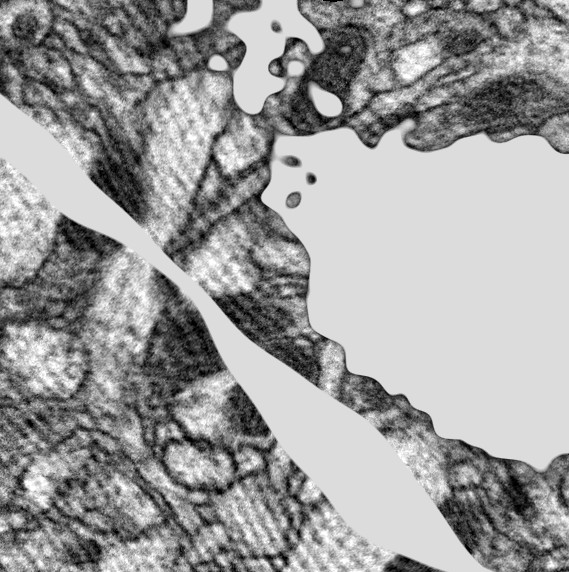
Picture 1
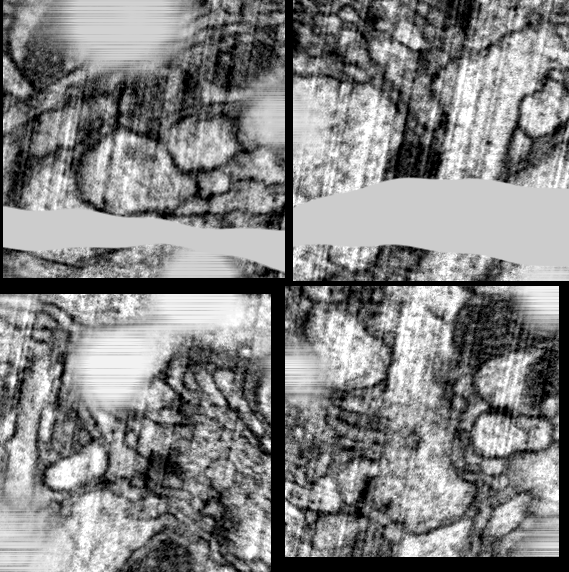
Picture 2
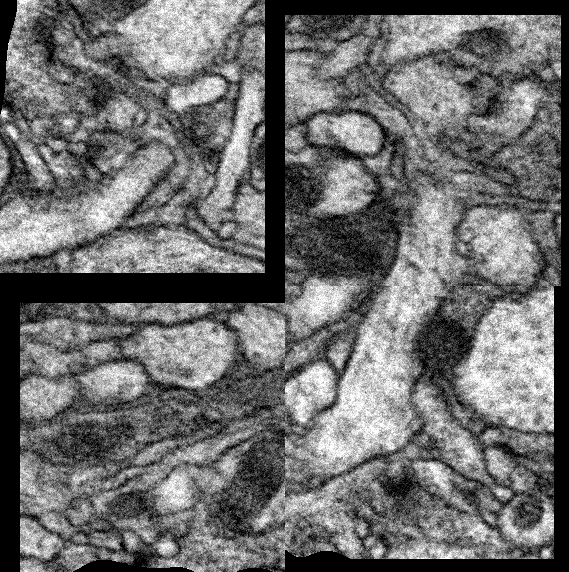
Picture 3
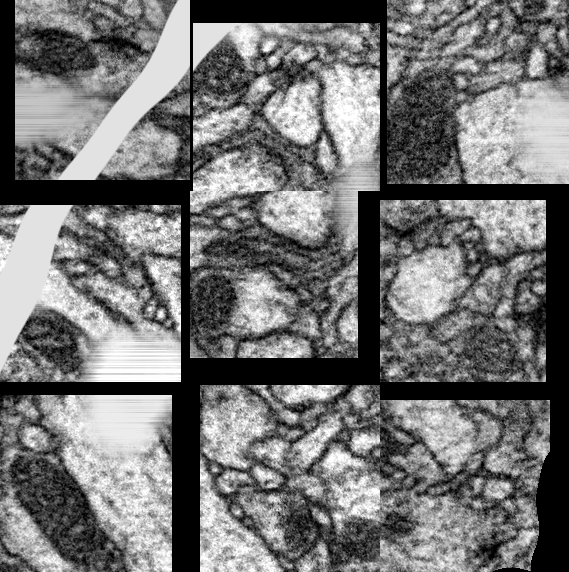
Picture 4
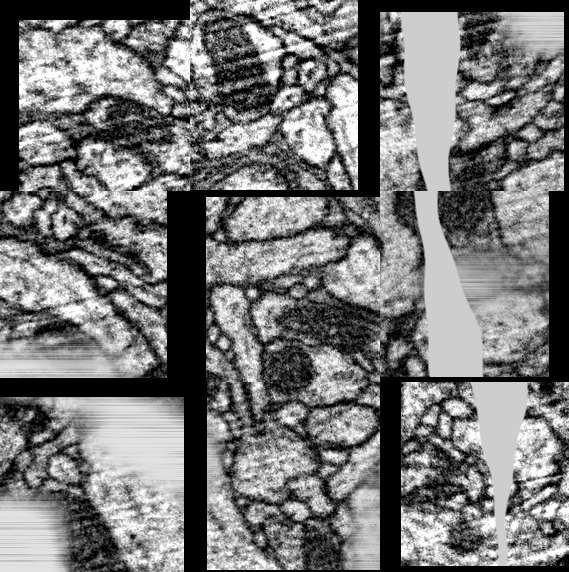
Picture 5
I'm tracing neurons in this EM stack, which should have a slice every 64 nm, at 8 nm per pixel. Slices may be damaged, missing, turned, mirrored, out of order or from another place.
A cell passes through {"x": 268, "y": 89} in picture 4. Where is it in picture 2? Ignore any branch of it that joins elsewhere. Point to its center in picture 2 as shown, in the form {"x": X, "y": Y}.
{"x": 479, "y": 94}

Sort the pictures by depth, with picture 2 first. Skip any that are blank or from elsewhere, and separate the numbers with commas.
2, 3, 1, 5, 4

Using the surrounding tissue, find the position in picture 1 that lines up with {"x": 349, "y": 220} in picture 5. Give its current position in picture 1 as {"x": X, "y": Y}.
{"x": 234, "y": 219}

